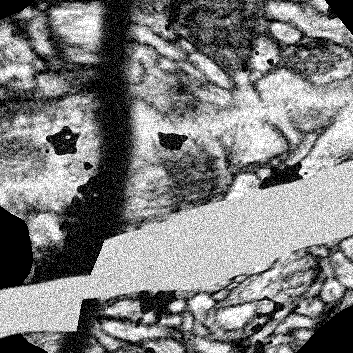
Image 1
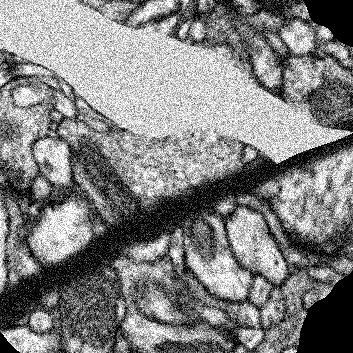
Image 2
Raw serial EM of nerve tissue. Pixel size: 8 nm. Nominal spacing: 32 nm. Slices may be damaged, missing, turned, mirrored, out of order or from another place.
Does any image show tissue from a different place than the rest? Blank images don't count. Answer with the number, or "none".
none

